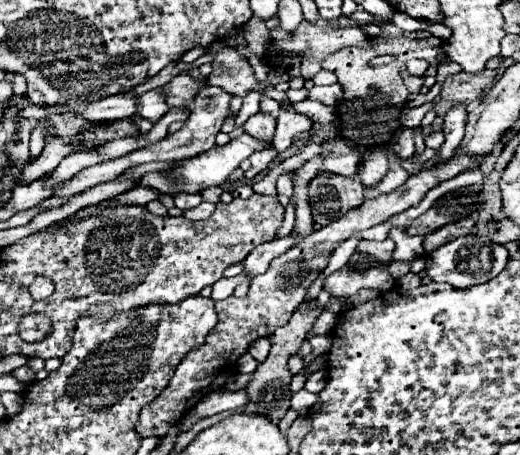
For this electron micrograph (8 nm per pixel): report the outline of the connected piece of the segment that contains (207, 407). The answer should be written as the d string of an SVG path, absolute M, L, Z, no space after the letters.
M218 390L214 394L208 394L198 406L194 406L186 416L184 416L184 424L182 424L182 430L190 430L190 426L204 418L204 416L212 416L212 414L218 414L222 410L234 410L234 408L240 408L240 406L246 406L248 404L248 396L246 396L246 390L238 390L238 392L228 392L228 390Z

